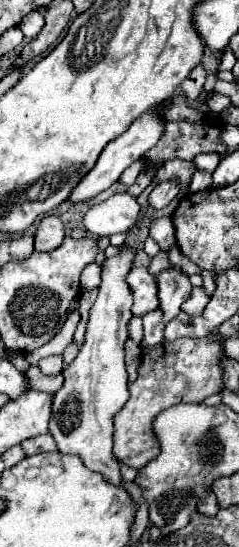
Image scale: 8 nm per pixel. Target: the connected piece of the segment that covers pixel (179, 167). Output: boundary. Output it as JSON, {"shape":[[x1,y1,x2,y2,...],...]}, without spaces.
{"shape":[[175,159,175,161,169,161,165,163,157,173,155,173,155,183,163,183,165,179,177,179,179,181,179,197,183,197,185,193,189,193,189,183,191,183,191,177,193,177,193,163,191,161,181,161,181,159]]}

